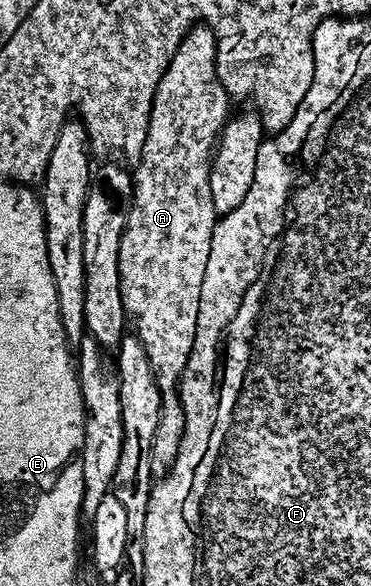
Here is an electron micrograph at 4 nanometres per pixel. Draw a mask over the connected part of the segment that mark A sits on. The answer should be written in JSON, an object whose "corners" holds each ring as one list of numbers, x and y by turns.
{"corners":[[194,27,177,45,175,55,157,84,149,126,145,132,139,156,141,162,132,170,133,196,129,202,127,223,119,243,119,287,123,295,126,318,135,328,135,336,143,343,155,383,161,392,159,427,151,443,151,471,160,479,169,473,175,463,185,430,185,412,181,406,179,386,181,373,187,367,199,319,199,299,203,291,203,275,211,255,213,227,219,220,215,203,211,199,209,170,219,134,230,114,231,98,217,80,217,40,208,27]]}

